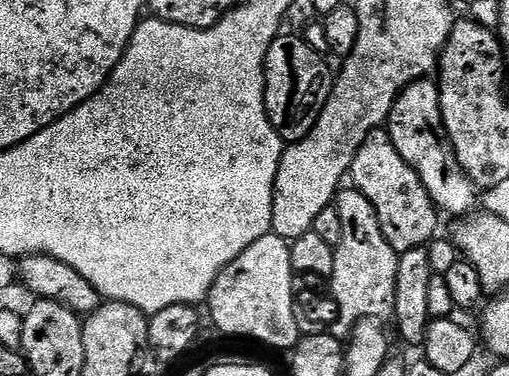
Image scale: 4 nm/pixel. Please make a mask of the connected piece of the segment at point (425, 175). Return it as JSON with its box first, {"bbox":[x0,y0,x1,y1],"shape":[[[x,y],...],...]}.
{"bbox":[385,79,476,219],"shape":[[[424,79],[407,86],[395,101],[385,129],[391,135],[397,155],[401,155],[401,159],[421,179],[432,204],[440,214],[448,213],[452,219],[462,219],[475,209],[476,186],[463,174],[463,168],[455,160],[449,160],[449,145],[445,140],[439,106],[439,86],[434,80]]]}

